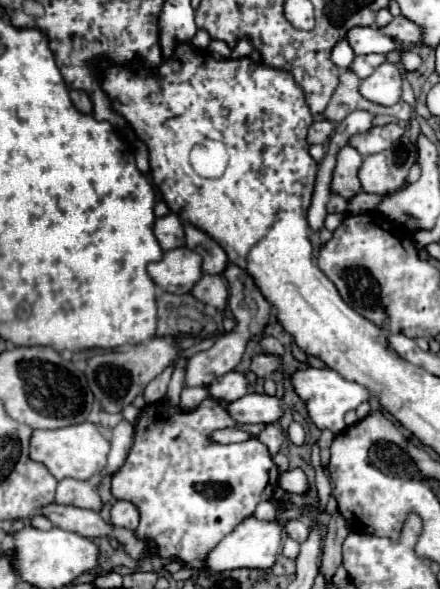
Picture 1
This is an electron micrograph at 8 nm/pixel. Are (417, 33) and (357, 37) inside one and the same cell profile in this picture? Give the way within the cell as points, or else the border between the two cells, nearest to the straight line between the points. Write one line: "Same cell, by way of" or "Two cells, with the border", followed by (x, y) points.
Two cells, with the border (381, 29), (381, 32), (383, 32), (383, 34), (393, 37), (394, 39), (396, 39), (396, 41), (400, 41), (400, 43), (402, 43)

